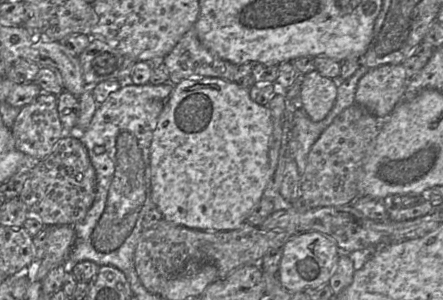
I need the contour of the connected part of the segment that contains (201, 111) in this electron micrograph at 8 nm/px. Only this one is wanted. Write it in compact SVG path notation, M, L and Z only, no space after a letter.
M189 77L174 85L174 89L159 115L150 145L151 200L162 213L163 219L176 225L202 231L231 231L242 227L263 197L269 180L269 148L272 134L271 110L267 105L260 105L252 100L250 89L241 86L239 82L217 77Z

